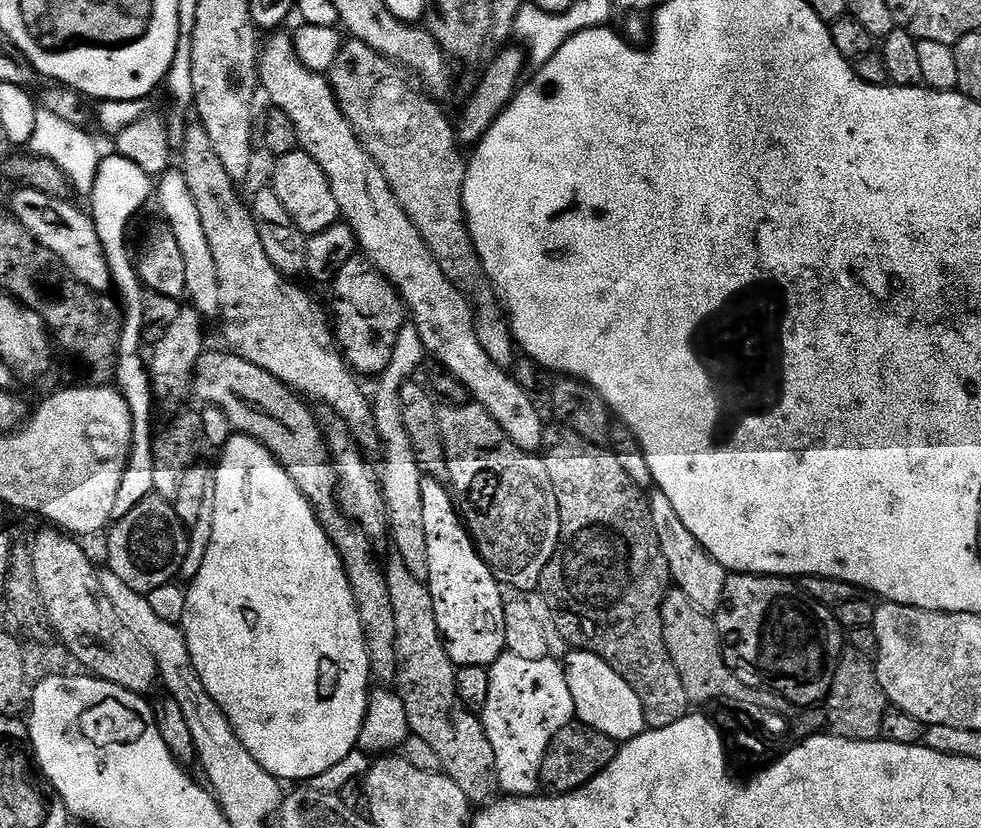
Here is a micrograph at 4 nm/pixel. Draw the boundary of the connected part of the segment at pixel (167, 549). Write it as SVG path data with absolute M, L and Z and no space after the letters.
M157 494L148 496L107 529L107 571L118 574L118 578L122 578L130 590L145 594L173 583L188 556L188 548L184 545L187 535L189 533L178 518L175 503Z

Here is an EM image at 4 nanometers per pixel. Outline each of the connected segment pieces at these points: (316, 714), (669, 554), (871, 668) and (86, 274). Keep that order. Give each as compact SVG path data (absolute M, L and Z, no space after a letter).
M232 434L228 440L228 445L224 448L224 453L220 456L220 465L215 465L214 468L214 483L210 489L210 520L212 516L212 537L208 540L208 549L204 552L204 561L200 564L200 569L196 572L196 577L192 580L192 585L186 588L187 596L185 598L185 614L182 621L184 637L190 646L190 658L194 662L194 666L198 670L198 678L202 682L202 686L206 686L206 690L210 690L210 698L214 698L214 702L218 702L218 706L222 706L222 710L226 714L226 718L230 718L230 726L234 726L234 730L238 734L238 738L242 742L242 746L246 746L246 750L250 750L250 754L254 754L256 761L281 782L287 780L300 780L296 782L310 782L316 776L321 776L326 770L330 770L330 766L334 766L338 762L342 762L346 758L346 754L350 754L360 743L360 731L364 725L364 719L368 713L368 702L370 699L370 687L368 688L368 680L373 679L372 663L368 660L368 651L366 650L366 642L364 641L364 631L362 630L362 622L358 618L358 606L354 602L354 594L350 590L350 582L344 573L342 566L342 558L338 554L338 550L330 542L330 538L326 534L326 530L322 530L322 526L318 522L316 512L312 509L312 504L302 494L302 490L298 490L298 486L294 482L294 478L290 478L290 474L275 458L270 454L270 450L266 450L266 446L262 446L254 438Z
M658 490L653 491L648 505L654 518L654 530L658 530L658 542L662 542L662 554L666 554L666 566L670 566L673 585L680 588L682 594L686 594L686 598L694 602L694 606L709 614L715 613L724 597L726 582L730 575L728 569L723 568L705 550L702 542L698 542L698 538L694 538L690 530L686 530L682 518L678 518L678 510L674 510L674 505L670 502L670 498L666 498L666 494Z
M853 650L844 651L840 655L834 682L826 697L828 727L831 735L858 742L879 740L881 739L882 718L889 706L888 696L878 682L875 663Z
M25 188L15 189L12 196L11 215L33 236L46 250L58 254L58 258L87 288L97 294L104 294L112 288L110 267L107 266L106 254L103 253L101 242L91 216L85 209L71 204L71 199L57 198L50 194L42 194L42 190Z

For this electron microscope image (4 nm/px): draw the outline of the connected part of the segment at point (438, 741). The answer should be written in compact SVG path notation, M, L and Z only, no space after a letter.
M397 554L390 555L388 566L383 571L386 582L390 586L390 602L394 602L394 619L398 621L398 670L396 671L395 691L402 706L406 706L406 718L411 735L422 738L438 754L440 767L444 775L452 779L466 794L466 798L476 806L484 806L497 795L500 779L496 776L494 762L494 746L488 744L484 733L483 719L477 713L469 712L460 703L456 693L456 669L450 654L438 630L438 622L434 618L434 602L428 593L425 581L414 578L406 568L406 562Z

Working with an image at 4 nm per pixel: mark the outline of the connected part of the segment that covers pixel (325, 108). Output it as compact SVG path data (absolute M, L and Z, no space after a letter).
M280 30L269 36L272 37L269 38L268 45L265 48L263 45L258 56L259 87L263 95L264 92L268 95L267 103L271 107L282 110L282 114L286 114L294 124L297 145L306 154L310 154L310 158L314 158L314 162L322 166L322 174L330 178L330 190L334 194L334 199L338 201L338 210L343 223L352 227L359 251L400 293L400 299L410 313L411 327L416 328L422 338L425 353L432 355L433 352L440 359L439 367L456 378L466 388L469 397L488 411L490 418L494 418L494 422L502 426L502 430L508 435L510 442L514 442L514 446L527 452L539 453L544 447L546 421L540 417L531 394L511 376L513 374L511 371L490 362L490 354L482 350L476 337L476 323L472 321L471 306L466 302L464 295L452 285L450 278L442 274L442 266L434 262L422 234L418 234L414 222L410 222L406 210L402 210L398 198L394 198L382 170L374 162L372 155L362 146L355 130L342 114L327 75L310 70L300 61L293 37L289 33L287 36L284 30Z

